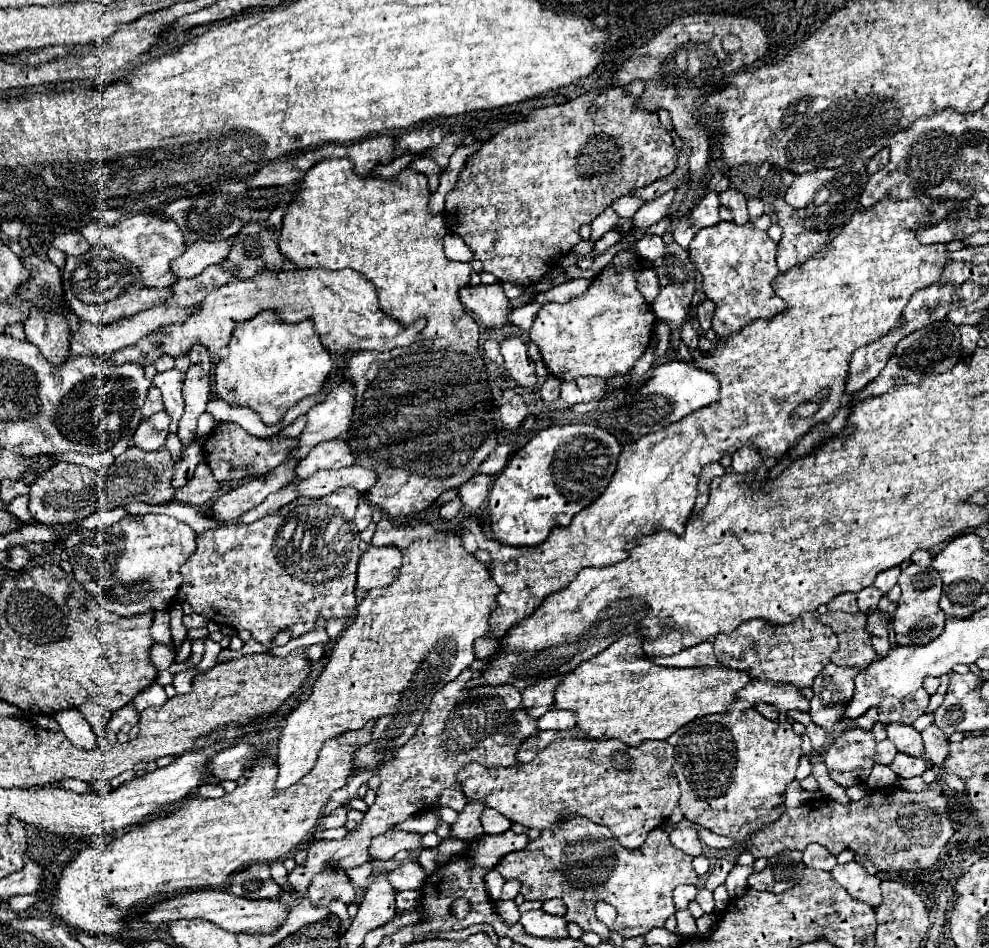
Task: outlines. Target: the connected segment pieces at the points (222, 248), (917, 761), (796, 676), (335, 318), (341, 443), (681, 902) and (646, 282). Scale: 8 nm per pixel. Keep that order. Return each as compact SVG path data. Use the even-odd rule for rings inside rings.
M196 241L192 243L182 257L172 261L172 271L176 277L196 277L212 263L224 263L224 257L230 253L232 241Z
M898 753L890 765L890 769L898 775L898 777L904 777L904 779L910 779L910 777L916 777L916 775L922 775L926 769L928 769L928 761L924 757L908 757L904 753Z
M818 611L804 613L798 617L798 621L778 627L768 627L762 621L746 621L734 633L722 633L714 637L714 653L724 667L748 671L750 677L756 677L760 681L790 683L798 689L812 687L812 681L830 663L830 655L836 649L838 637L828 625L820 621Z
M298 269L298 271L280 271L280 273L264 271L252 279L230 281L228 285L210 293L204 299L200 311L190 315L186 323L160 329L168 339L166 347L151 346L151 353L141 353L141 351L126 353L128 348L120 349L110 357L101 359L118 364L133 362L146 367L146 365L154 365L156 359L163 354L180 357L186 351L190 351L190 347L196 343L204 345L212 357L218 357L228 347L234 327L242 321L252 319L262 309L278 311L280 319L288 323L312 319L316 323L316 331L320 333L324 347L330 353L338 353L338 355L344 355L348 351L392 351L396 347L408 347L414 343L416 335L420 335L424 329L424 321L416 321L408 329L404 329L404 325L388 317L378 305L376 287L362 273L356 273L352 269L344 269L344 271Z
M332 439L316 445L296 467L298 479L308 479L320 469L342 469L356 463L356 453L344 439Z
M680 885L680 887L676 887L674 889L674 907L676 907L676 911L686 909L688 903L696 897L696 893L698 893L698 889L694 885Z
M644 269L644 271L640 271L640 277L636 277L636 279L638 279L640 293L644 295L646 301L652 303L656 299L656 295L658 295L658 289L660 289L656 273L652 269Z

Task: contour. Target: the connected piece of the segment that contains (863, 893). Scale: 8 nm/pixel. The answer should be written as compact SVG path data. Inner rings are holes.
M850 861L846 865L836 865L832 875L858 901L864 901L872 907L880 905L880 901L882 901L880 883L882 883L882 879L878 875L870 875L862 863Z

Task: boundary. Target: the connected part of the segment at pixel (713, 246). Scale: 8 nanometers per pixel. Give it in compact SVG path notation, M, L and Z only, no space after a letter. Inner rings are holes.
M720 221L714 227L700 229L688 249L694 267L702 275L702 291L716 305L712 329L718 337L728 337L756 319L768 319L784 311L786 303L772 289L772 279L778 275L776 243L766 231L756 229L752 223L736 225Z

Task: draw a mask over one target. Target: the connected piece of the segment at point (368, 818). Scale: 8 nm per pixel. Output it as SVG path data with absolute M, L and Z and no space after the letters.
M466 669L460 677L456 677L452 683L444 685L434 697L428 707L428 711L422 717L420 727L416 729L416 735L402 745L396 755L380 769L380 787L376 803L370 807L370 811L364 815L360 825L346 833L340 841L316 841L308 849L308 857L304 865L296 865L288 873L288 883L292 889L280 891L280 901L288 905L288 909L298 903L300 895L306 893L306 887L310 885L312 877L324 869L340 869L348 871L352 867L370 863L368 847L372 837L388 833L390 829L396 829L398 823L408 819L410 815L416 815L428 805L438 803L438 795L444 789L460 789L460 783L456 781L456 773L464 769L470 763L480 763L484 767L510 767L516 765L516 749L524 743L524 739L538 733L536 719L532 719L520 699L520 691L512 685L500 685L500 687L476 687L466 689L466 681L476 677L480 671Z

